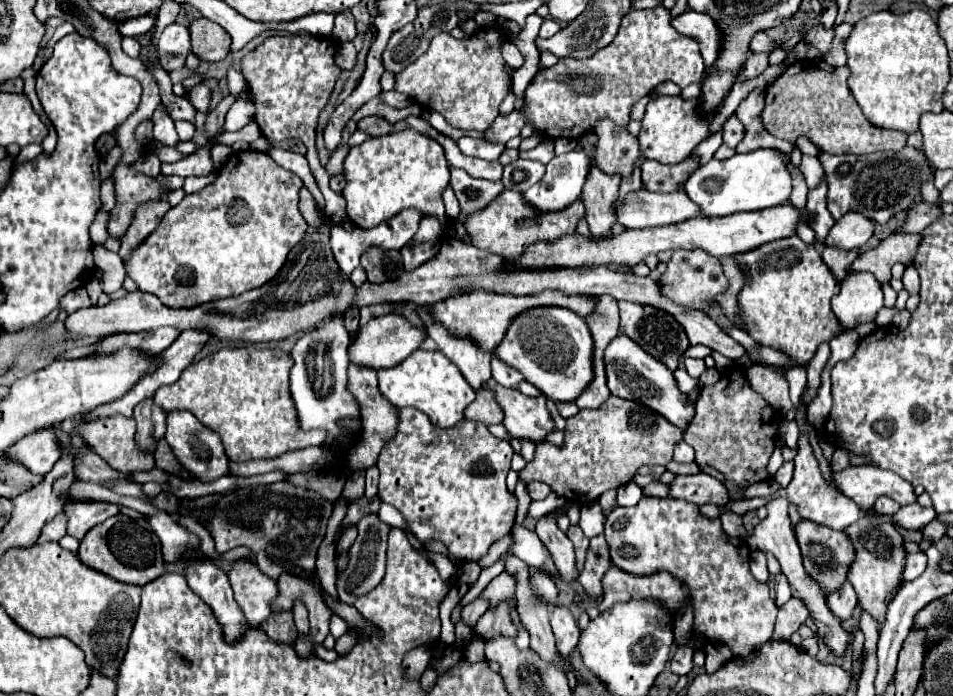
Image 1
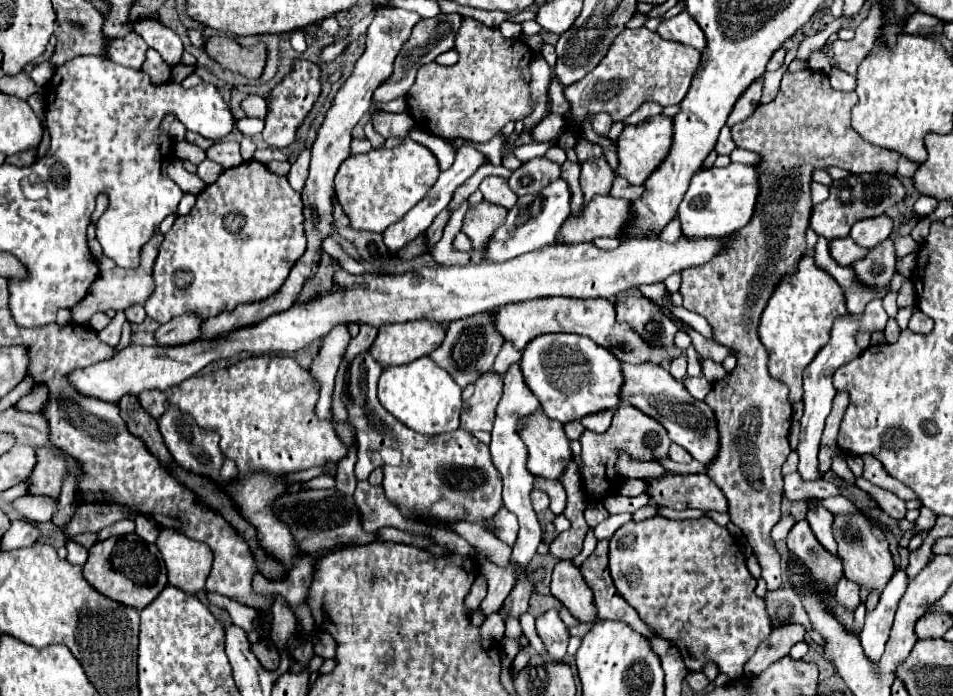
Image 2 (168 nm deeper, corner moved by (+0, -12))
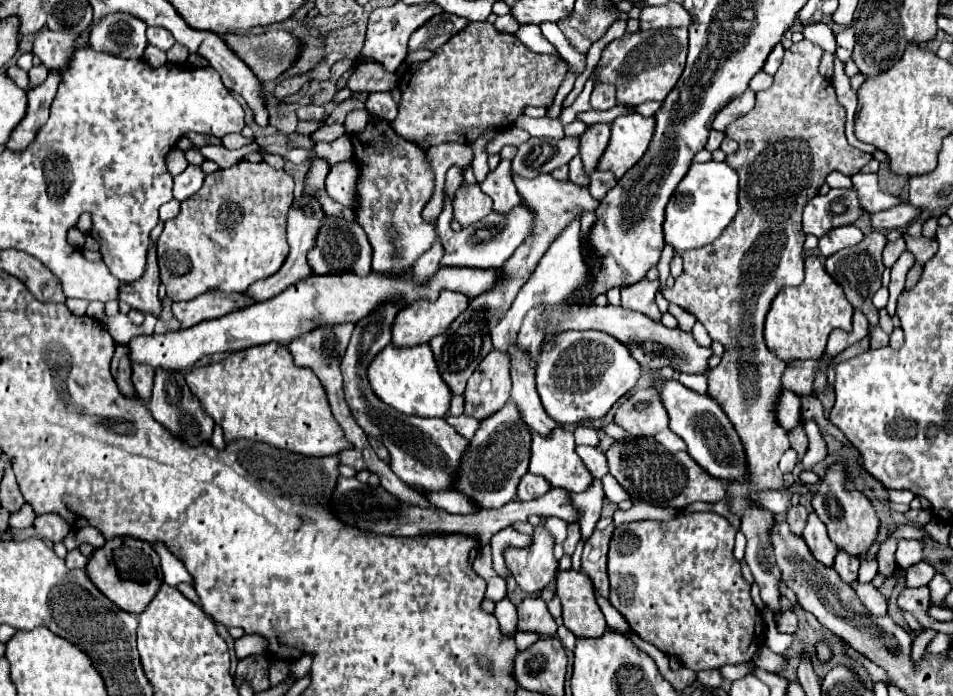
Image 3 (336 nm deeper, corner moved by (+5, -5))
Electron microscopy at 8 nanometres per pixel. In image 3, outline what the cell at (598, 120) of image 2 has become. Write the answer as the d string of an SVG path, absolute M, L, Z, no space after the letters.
M596 85L592 91L592 109L606 111L616 105L616 91L612 85Z

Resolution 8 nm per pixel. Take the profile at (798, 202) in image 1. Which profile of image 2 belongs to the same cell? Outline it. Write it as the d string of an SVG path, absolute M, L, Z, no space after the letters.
M735 148L735 150L731 152L731 162L741 162L741 164L751 164L751 166L755 166L755 164L761 162L761 156L759 156L759 154L753 154L753 152L749 152L749 150L743 150L743 148Z

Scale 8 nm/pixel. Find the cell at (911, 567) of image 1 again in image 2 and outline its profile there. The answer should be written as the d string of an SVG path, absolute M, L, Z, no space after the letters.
M897 570L895 576L885 586L877 608L865 616L865 628L859 636L859 640L861 640L861 646L863 646L865 654L873 662L877 662L883 654L883 648L887 644L889 630L891 630L891 624L893 624L893 616L895 616L895 610L897 610L897 604L899 604L901 596L905 594L907 582L909 582L907 572Z

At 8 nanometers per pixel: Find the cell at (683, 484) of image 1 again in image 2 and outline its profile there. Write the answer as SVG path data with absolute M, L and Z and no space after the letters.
M669 474L661 480L647 480L653 504L673 510L699 508L703 512L717 510L727 512L727 500L723 492L703 474Z

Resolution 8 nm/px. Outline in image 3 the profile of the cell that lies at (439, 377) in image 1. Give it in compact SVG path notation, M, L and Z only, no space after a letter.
M392 343L382 349L368 365L368 381L372 391L390 407L406 415L418 417L444 417L450 409L450 389L440 379L430 345L394 347Z

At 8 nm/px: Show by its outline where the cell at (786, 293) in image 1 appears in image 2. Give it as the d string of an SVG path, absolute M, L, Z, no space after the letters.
M803 256L793 274L785 274L779 280L773 296L761 314L759 340L769 352L769 374L775 380L783 380L789 388L789 402L795 404L803 396L801 374L805 366L817 356L817 352L829 342L829 330L833 318L845 314L845 298L841 286L815 266L813 258Z

